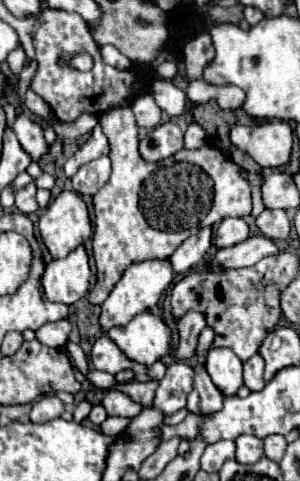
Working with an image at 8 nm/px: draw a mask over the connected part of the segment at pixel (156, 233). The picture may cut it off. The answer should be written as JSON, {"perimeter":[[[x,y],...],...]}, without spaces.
{"perimeter":[[[129,106],[109,110],[101,114],[99,124],[103,128],[103,134],[109,138],[109,158],[111,158],[111,178],[109,182],[93,196],[93,214],[95,214],[95,232],[93,232],[93,258],[97,266],[97,284],[89,292],[91,304],[103,304],[113,286],[121,280],[125,268],[129,268],[133,262],[145,262],[145,260],[167,260],[181,242],[189,238],[189,234],[197,232],[203,226],[213,226],[221,218],[227,216],[249,216],[251,214],[251,182],[241,176],[241,166],[235,164],[229,156],[225,156],[219,148],[213,146],[201,146],[195,150],[179,150],[173,154],[173,158],[167,158],[165,162],[145,162],[139,154],[138,126],[133,112]]]}

